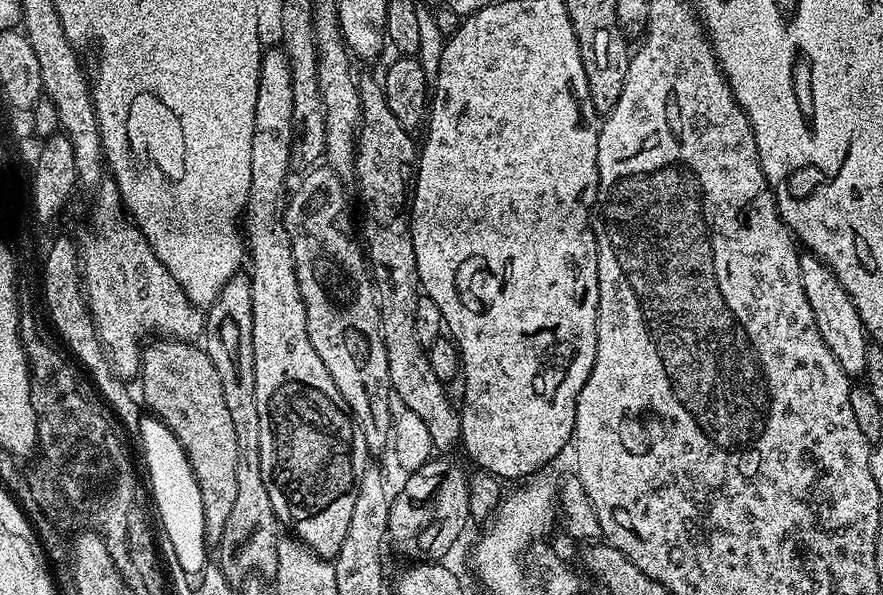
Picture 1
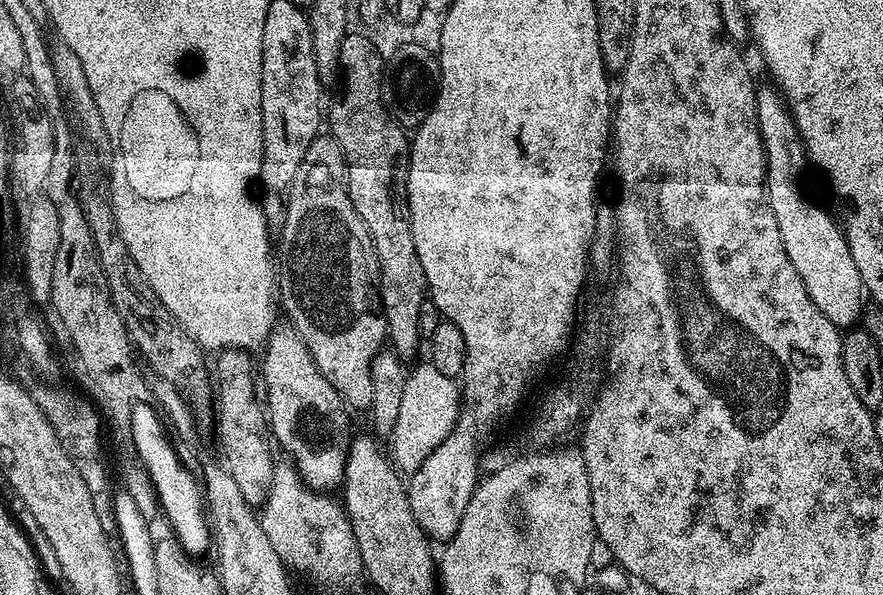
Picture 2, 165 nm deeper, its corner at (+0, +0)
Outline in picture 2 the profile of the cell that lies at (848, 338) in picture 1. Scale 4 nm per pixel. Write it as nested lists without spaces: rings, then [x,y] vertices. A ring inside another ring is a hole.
[[[757,87],[756,113],[768,171],[768,205],[774,214],[774,222],[778,222],[782,246],[786,246],[786,254],[794,270],[798,270],[798,278],[802,278],[802,286],[806,286],[810,302],[814,302],[814,306],[836,328],[851,329],[861,319],[866,307],[864,283],[858,274],[858,266],[854,266],[854,256],[850,254],[850,246],[844,241],[843,231],[837,221],[833,217],[832,221],[824,209],[804,197],[800,179],[804,176],[804,164],[806,168],[806,153],[788,101],[775,87]]]

